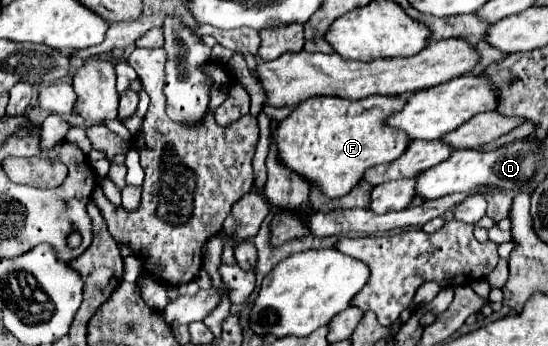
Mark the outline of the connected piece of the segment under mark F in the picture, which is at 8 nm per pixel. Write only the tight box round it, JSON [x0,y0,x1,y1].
[272,97,408,199]

